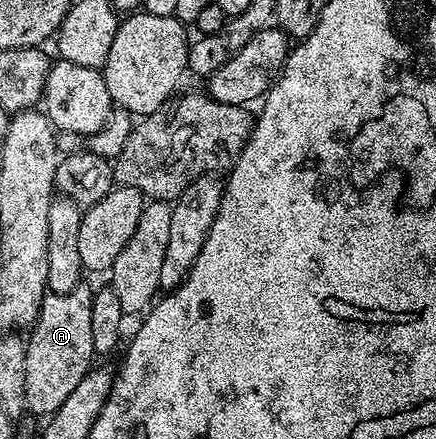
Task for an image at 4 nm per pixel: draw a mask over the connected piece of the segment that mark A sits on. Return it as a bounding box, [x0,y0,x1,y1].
[26,282,94,418]

